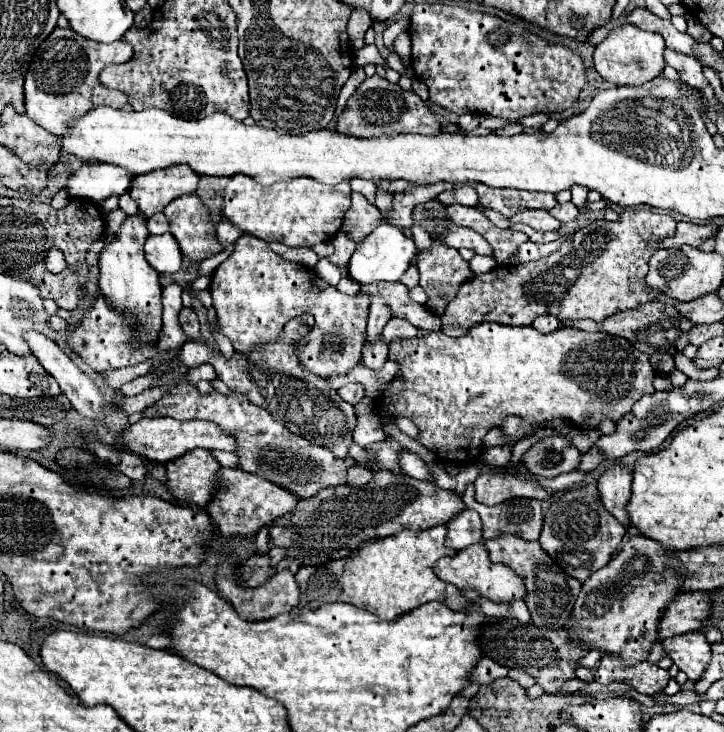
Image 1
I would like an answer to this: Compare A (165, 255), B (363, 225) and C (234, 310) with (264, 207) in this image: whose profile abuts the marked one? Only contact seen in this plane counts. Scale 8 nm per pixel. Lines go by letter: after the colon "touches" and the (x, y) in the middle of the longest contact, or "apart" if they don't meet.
A: apart
B: touches (346, 210)
C: touches (255, 236)

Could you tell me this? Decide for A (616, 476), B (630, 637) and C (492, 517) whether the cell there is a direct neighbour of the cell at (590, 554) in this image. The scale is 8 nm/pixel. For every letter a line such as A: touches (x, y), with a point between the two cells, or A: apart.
A: touches (607, 509)
B: touches (605, 565)
C: touches (541, 528)

